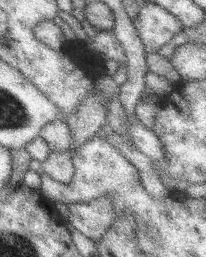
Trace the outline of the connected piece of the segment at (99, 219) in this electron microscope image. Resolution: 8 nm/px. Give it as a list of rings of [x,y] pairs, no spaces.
[[[105,195],[86,202],[66,204],[67,221],[90,241],[99,241],[113,221],[113,207]]]

